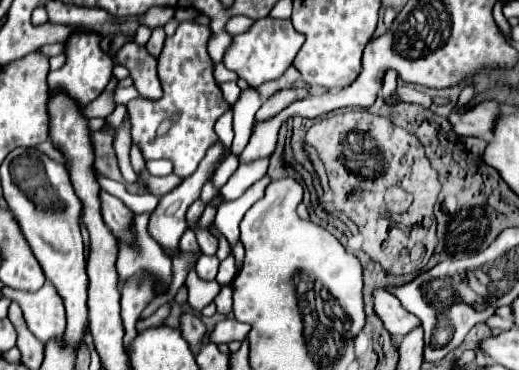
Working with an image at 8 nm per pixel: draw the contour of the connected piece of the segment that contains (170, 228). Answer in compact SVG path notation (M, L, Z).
M221 143L213 145L213 149L209 149L209 153L205 155L205 159L203 159L203 161L201 161L201 165L197 167L197 171L195 171L193 175L185 177L185 179L183 179L183 183L181 183L179 187L175 187L171 193L163 195L163 197L161 197L161 201L159 201L159 205L157 205L157 209L149 215L149 225L147 225L149 235L151 235L151 237L153 237L153 239L155 239L155 241L165 249L165 251L171 251L171 253L173 253L173 257L181 255L179 241L181 241L181 237L183 237L183 233L185 233L185 229L187 229L185 213L187 213L187 209L191 207L191 203L193 203L193 201L197 201L197 197L199 197L199 193L201 193L201 187L203 187L203 183L211 177L211 169L213 169L213 167L215 167L215 163L219 161L221 153L223 153L223 145L221 145Z

